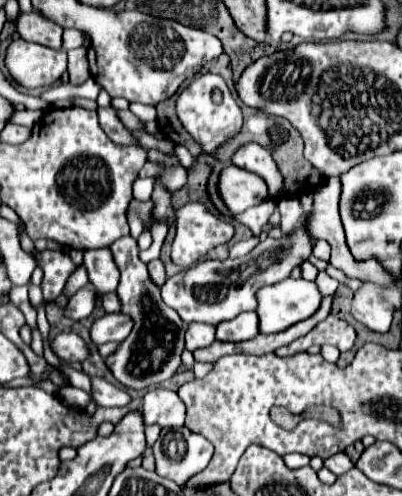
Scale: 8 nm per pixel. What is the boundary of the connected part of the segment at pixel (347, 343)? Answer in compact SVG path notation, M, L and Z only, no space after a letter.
M328 315L322 323L318 323L308 335L296 339L294 343L290 345L284 345L276 351L276 355L280 357L288 357L288 355L296 355L296 353L302 353L306 351L310 345L334 345L338 347L340 351L348 351L352 349L354 345L354 339L356 339L356 331L354 327L350 327L346 321L342 319L336 319L332 315Z

